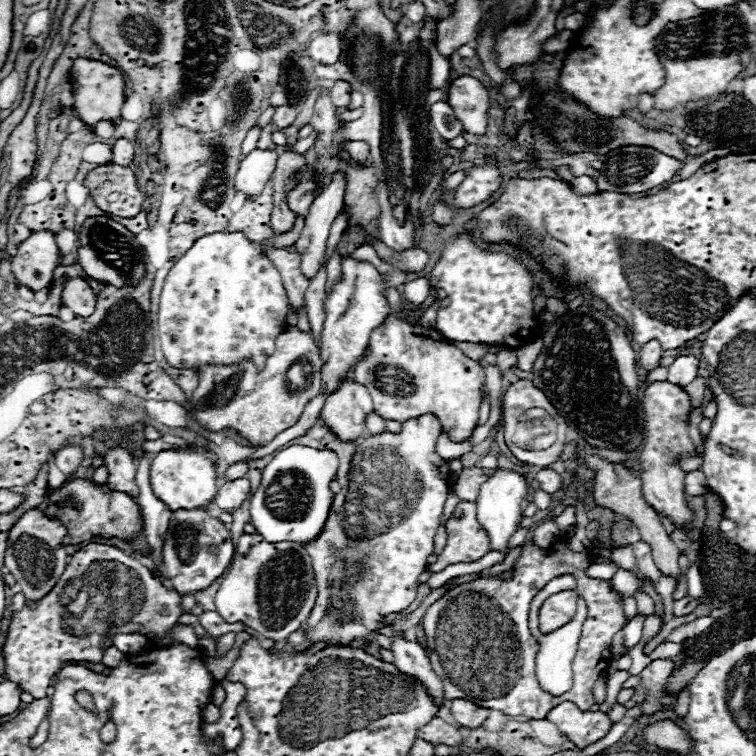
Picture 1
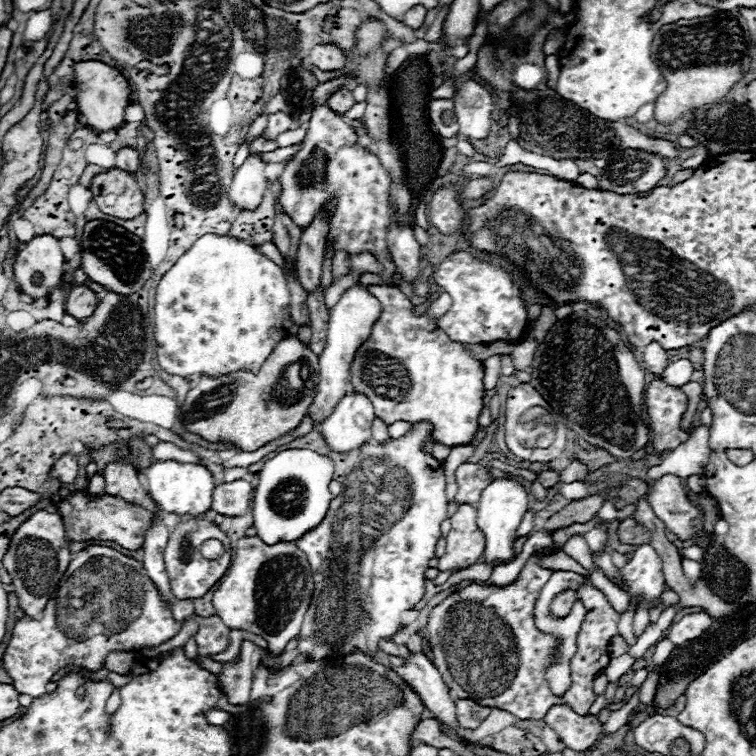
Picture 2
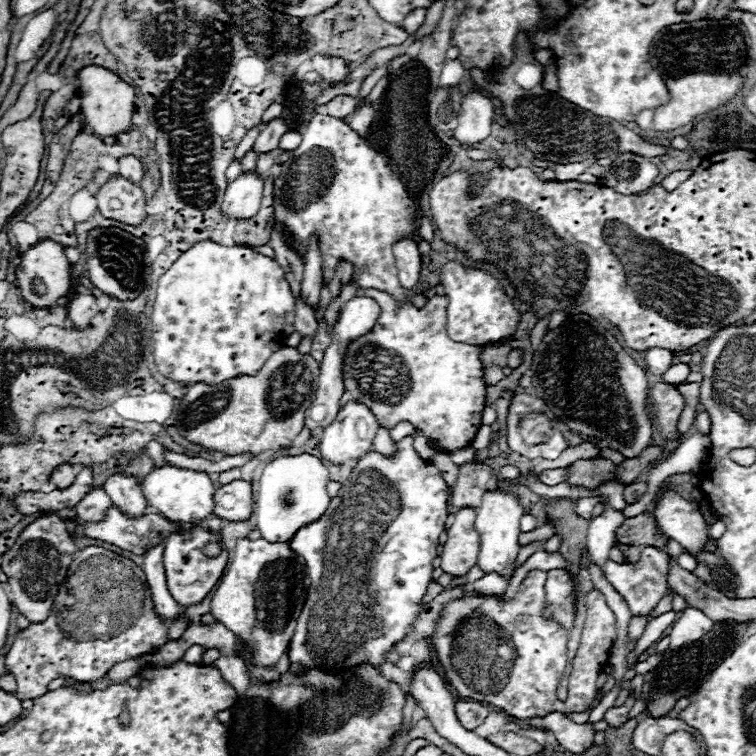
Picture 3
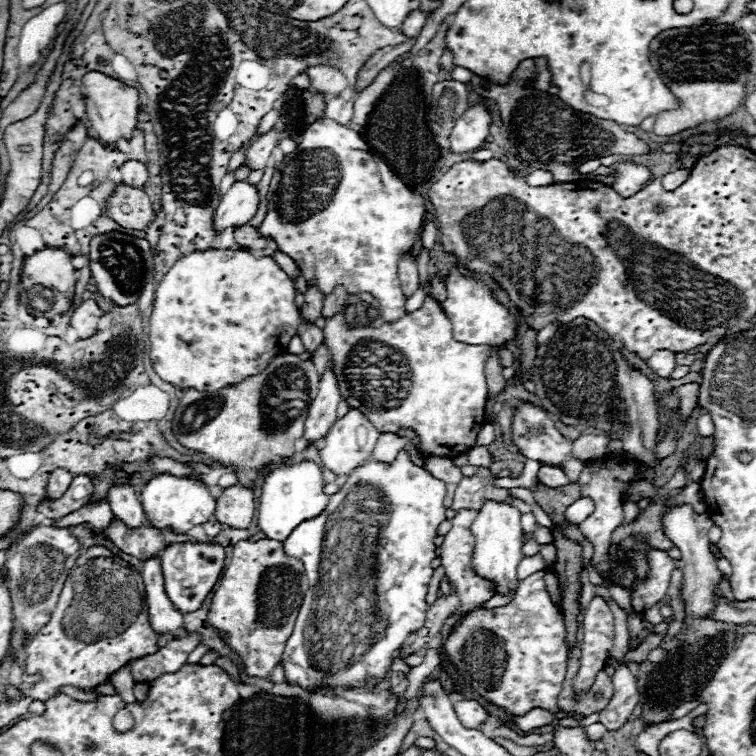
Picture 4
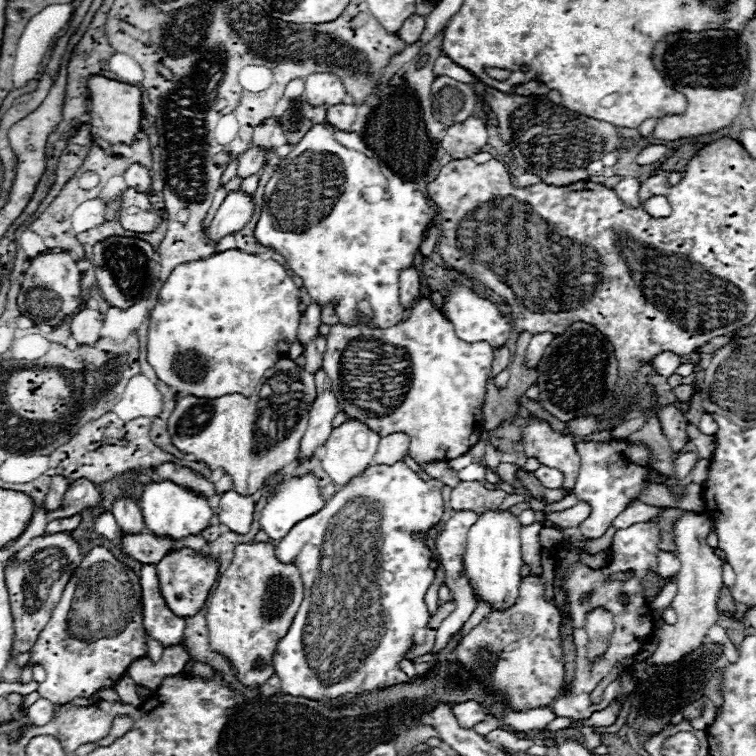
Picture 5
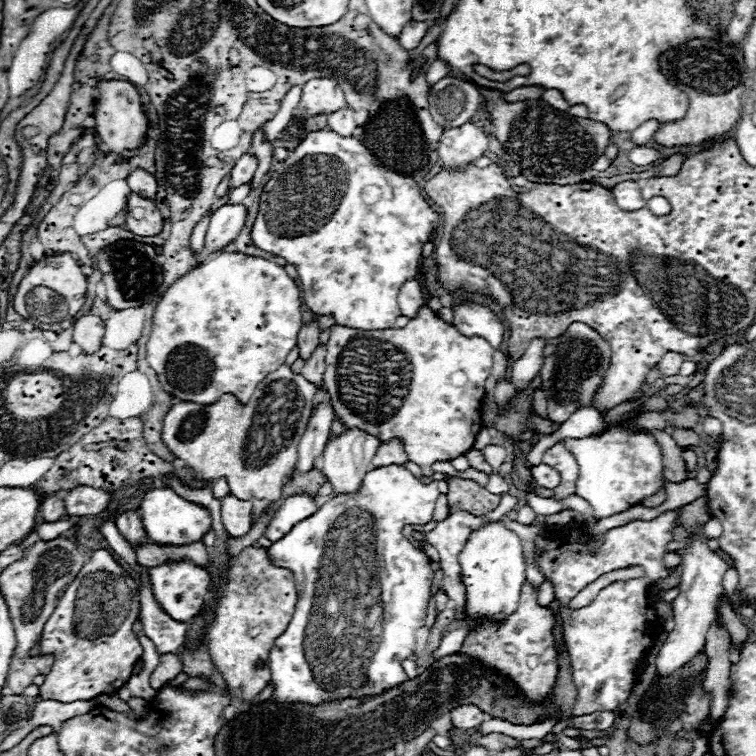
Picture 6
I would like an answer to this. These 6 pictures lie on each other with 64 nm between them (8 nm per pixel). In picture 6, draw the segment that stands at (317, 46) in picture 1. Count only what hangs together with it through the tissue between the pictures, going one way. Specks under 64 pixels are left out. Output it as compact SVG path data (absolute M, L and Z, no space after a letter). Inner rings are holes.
M316 78L308 80L302 86L302 100L296 108L298 124L302 124L302 118L310 118L314 114L330 114L346 106L342 88L328 78Z

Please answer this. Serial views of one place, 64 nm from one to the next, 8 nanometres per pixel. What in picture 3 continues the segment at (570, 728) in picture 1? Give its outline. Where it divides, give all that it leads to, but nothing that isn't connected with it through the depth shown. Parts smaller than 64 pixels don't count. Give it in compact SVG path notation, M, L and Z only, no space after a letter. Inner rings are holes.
M550 712L540 720L540 724L552 730L556 736L556 742L564 746L568 752L584 754L588 748L594 746L594 736L596 736L594 724L590 722L576 724L568 718L566 712Z

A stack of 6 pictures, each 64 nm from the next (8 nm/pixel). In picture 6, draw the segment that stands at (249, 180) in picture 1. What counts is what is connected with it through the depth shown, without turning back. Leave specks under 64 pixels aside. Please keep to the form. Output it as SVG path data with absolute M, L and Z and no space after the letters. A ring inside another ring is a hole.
M222 204L210 220L208 232L206 232L206 250L208 252L218 252L222 250L228 242L232 242L248 216L248 208L244 204Z

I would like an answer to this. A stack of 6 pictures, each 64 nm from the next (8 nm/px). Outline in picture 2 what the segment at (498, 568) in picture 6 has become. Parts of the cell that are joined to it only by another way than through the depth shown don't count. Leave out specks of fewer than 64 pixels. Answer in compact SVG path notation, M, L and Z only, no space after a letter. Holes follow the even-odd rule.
M512 476L494 478L492 484L484 488L480 500L476 502L476 512L478 512L478 528L486 538L486 550L484 550L486 564L494 560L508 560L512 556L512 546L516 542L516 528L520 526L526 510L528 510L528 492L524 484L518 482L516 478Z

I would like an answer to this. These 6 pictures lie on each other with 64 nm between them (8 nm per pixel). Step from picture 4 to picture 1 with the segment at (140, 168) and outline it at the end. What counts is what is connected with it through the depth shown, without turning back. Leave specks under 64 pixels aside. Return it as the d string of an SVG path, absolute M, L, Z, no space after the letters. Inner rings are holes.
M118 138L112 146L112 162L128 166L134 158L134 142L126 138Z

